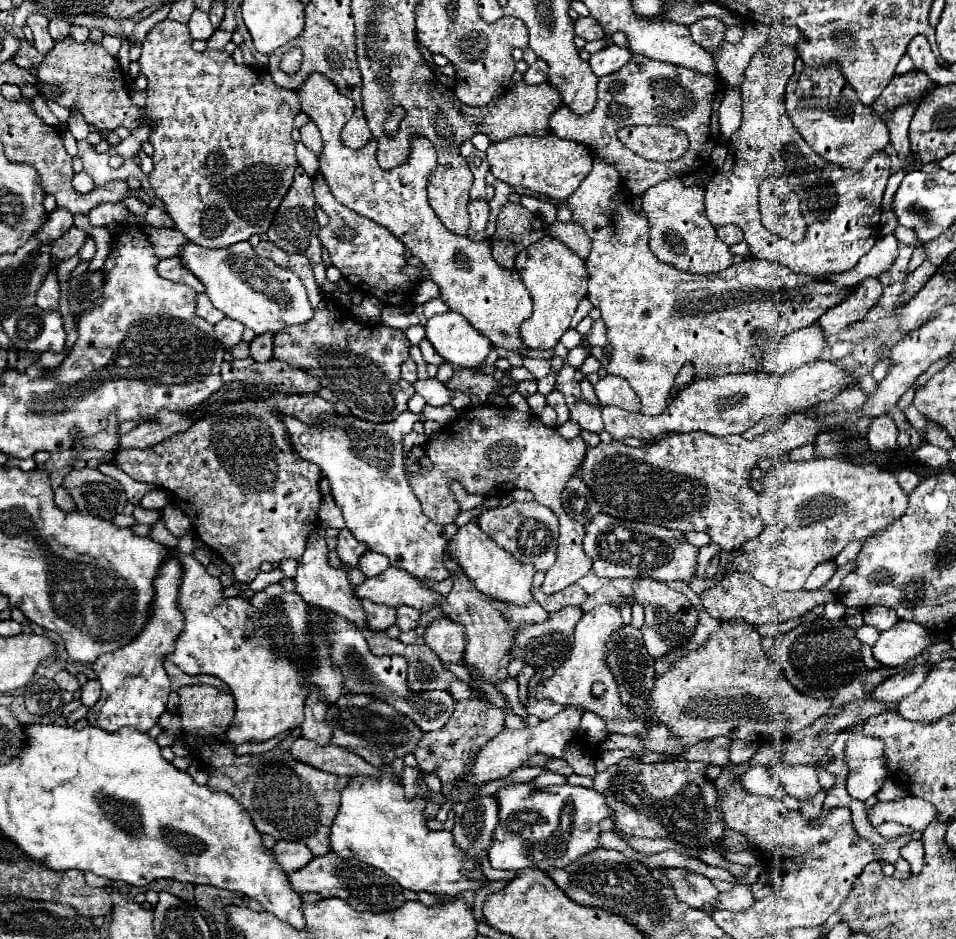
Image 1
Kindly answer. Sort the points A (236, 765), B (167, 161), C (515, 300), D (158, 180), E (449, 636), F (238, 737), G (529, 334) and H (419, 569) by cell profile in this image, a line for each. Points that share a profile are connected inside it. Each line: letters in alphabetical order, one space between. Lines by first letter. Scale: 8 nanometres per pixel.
A
B D
C
E
F
G
H

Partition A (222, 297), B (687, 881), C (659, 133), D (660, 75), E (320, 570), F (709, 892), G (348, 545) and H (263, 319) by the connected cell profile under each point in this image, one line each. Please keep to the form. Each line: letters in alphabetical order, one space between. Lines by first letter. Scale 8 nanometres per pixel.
A H
B F
C
D
E
G

